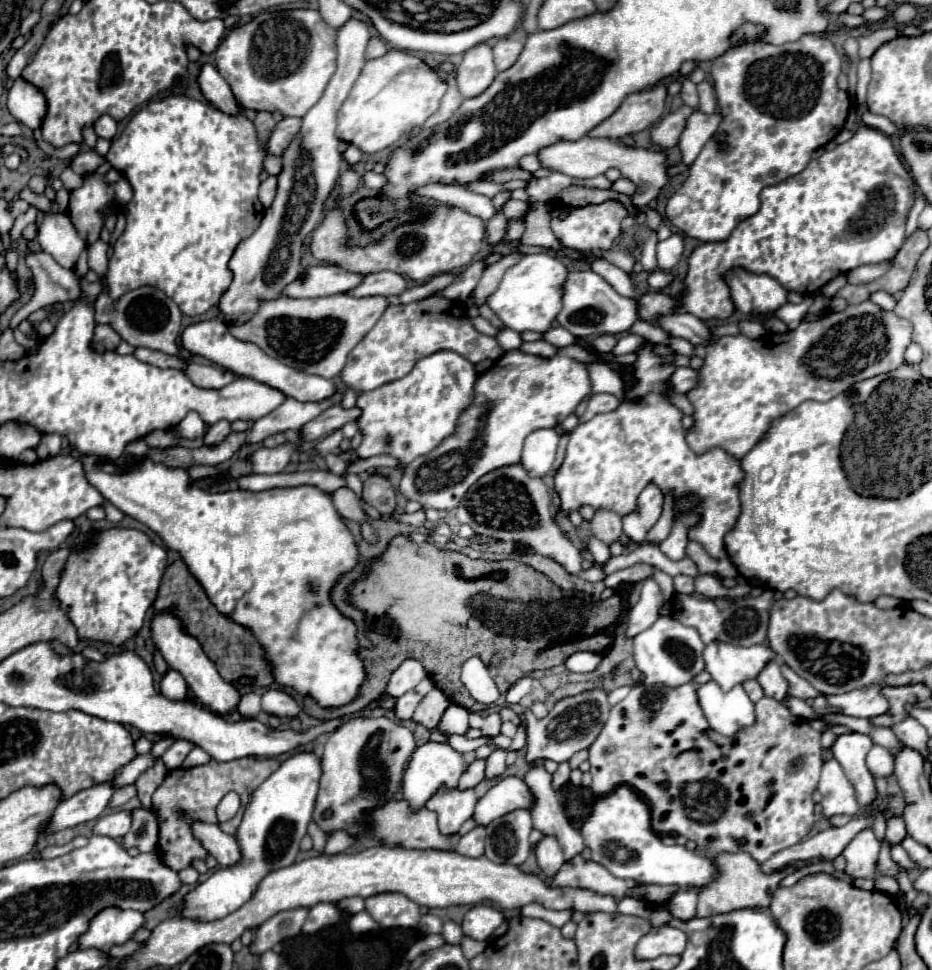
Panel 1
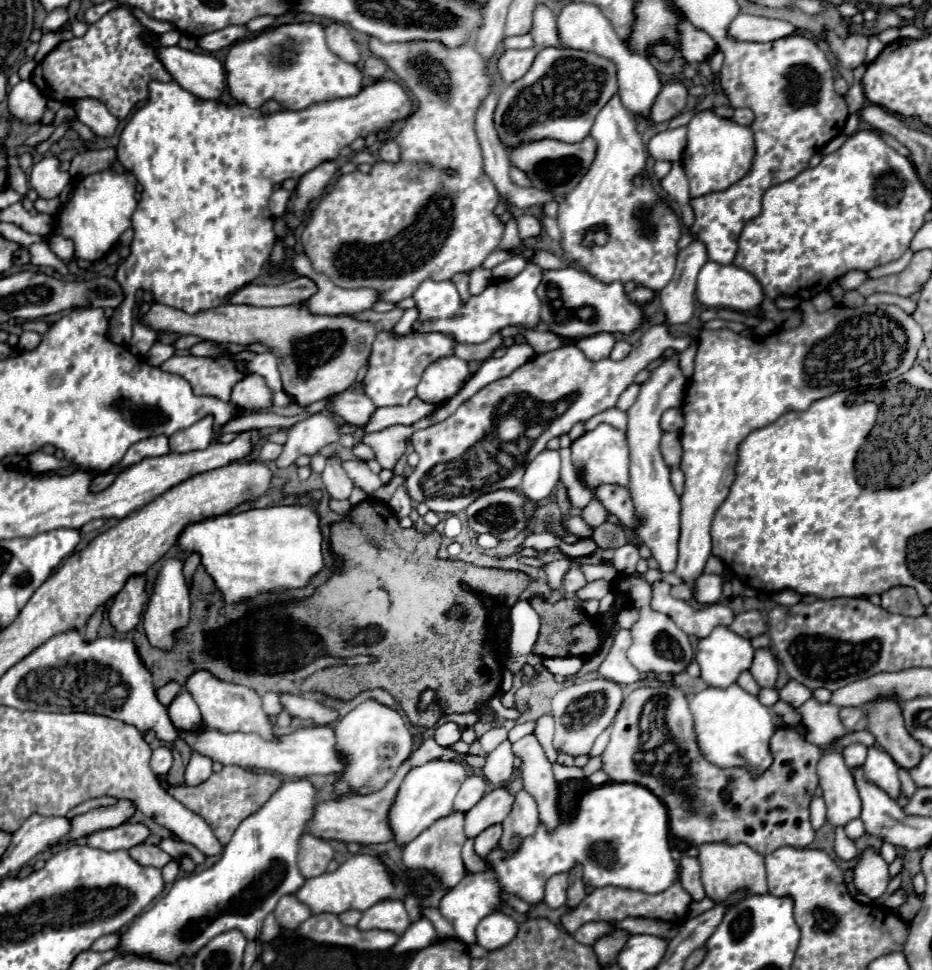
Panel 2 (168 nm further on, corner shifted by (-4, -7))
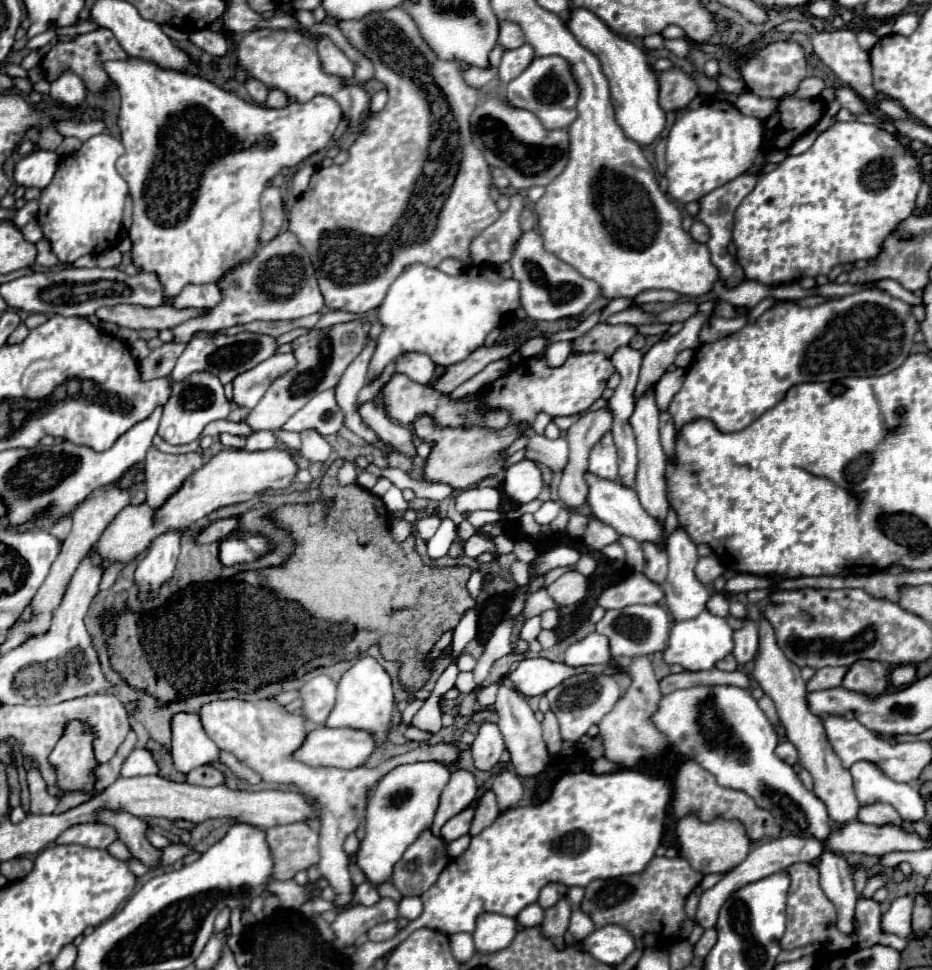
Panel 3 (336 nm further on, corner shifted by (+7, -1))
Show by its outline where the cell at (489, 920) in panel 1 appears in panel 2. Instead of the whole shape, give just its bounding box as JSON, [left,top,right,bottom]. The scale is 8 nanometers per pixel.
[476,913,518,951]

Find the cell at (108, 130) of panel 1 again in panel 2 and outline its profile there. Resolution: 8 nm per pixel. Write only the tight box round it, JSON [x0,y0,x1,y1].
[70,97,118,137]

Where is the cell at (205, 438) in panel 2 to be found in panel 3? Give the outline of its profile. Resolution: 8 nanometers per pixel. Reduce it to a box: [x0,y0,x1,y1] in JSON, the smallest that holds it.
[159,375,231,445]

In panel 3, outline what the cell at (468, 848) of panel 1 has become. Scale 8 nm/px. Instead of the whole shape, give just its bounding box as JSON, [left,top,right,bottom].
[469,791,499,837]

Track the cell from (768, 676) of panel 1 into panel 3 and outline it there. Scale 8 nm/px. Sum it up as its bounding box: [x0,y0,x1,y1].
[733,619,759,665]

